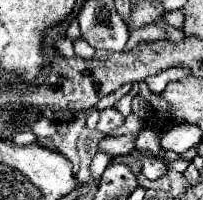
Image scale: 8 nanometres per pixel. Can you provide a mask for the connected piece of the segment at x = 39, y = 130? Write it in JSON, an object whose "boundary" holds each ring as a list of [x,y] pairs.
{"boundary":[[[42,118],[33,123],[32,131],[36,135],[38,140],[43,140],[55,134],[56,124]]]}

